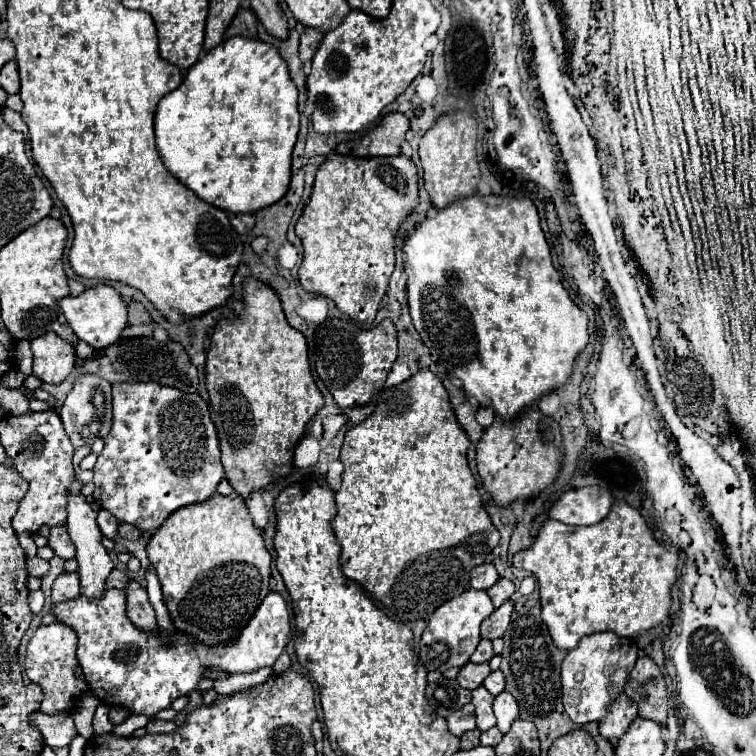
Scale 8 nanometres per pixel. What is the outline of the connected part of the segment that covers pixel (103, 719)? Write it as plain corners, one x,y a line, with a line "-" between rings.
99,705
95,711
92,724
94,736
110,733
113,730
113,724
109,720
109,707

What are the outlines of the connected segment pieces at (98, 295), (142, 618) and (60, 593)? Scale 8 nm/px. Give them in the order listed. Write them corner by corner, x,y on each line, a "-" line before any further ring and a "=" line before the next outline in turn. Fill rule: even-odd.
105,283
89,287
77,297
71,297
71,295
63,297
57,301
57,305
63,309
63,315
71,325
71,329
75,331
75,335
87,341
93,349
105,349
107,345
115,343
127,325
127,305
119,297
119,293
=
129,579
125,587
127,595
127,615
139,629
155,629
155,611
147,599
147,591
135,581
=
61,573
53,583
53,595
51,601
63,603
79,597
79,575
77,573

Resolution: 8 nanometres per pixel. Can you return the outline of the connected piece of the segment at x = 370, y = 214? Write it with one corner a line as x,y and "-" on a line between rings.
349,155
327,159
319,169
313,183
311,199
305,205
295,233
303,243
303,263
299,267
299,283
307,293
317,293
335,301
337,309
353,321
373,323
379,303
387,291
389,277
395,269
395,239
401,223
417,209
417,167
409,157
361,157
359,161

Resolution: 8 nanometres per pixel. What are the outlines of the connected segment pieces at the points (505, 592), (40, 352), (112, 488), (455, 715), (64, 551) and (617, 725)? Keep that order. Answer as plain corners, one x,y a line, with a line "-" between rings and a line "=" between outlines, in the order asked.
499,579
493,587
487,589
487,593
489,593
495,607
499,607
503,601
507,601
513,595
513,591
515,591
515,585
509,579
=
45,333
31,341
33,375
43,383
57,385
65,381
77,367
77,355
71,343
55,333
=
115,383
113,385
113,427
111,433
103,439
105,441
105,449
99,455
95,467
93,467
93,483
95,483
95,503
103,509
107,509
109,513
113,513
121,523
129,523
135,525
141,531
155,531
175,509
189,505
189,503
199,503
209,499
211,495
215,495
215,487
219,485
219,481
225,477
223,473
223,465
219,459
219,441
217,441
217,431
215,425
209,417
209,407
207,403
197,395
197,393
183,393
175,387
163,387
163,385
155,385
155,383
=
469,703
469,705
453,711
447,717
447,725
449,725
449,731
457,737
461,737
465,731
475,729
475,709
473,709
473,705
=
55,525
55,527
51,527
49,547
55,551
55,555
59,555
59,557
63,557
63,559
75,559
75,545
71,543
65,525
=
621,695
611,705
607,717
603,717
603,721
599,721
599,735
605,737
607,741
615,743
625,735
625,731
629,729
629,725
633,723
635,717
637,717
635,701
631,701
627,695

